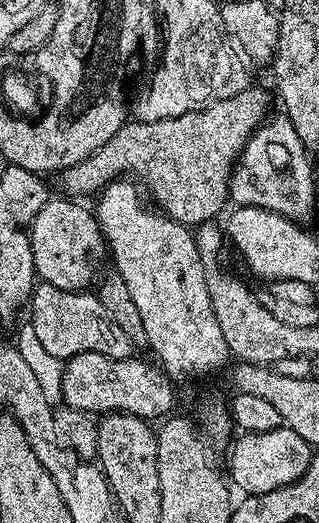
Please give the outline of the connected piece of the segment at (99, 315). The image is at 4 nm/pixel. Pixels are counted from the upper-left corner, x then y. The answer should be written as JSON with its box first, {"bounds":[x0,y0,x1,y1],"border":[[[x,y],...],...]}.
{"bounds":[29,281,128,360],"border":[[[40,281],[31,293],[30,310],[29,325],[37,332],[37,340],[41,340],[49,356],[66,360],[81,352],[101,352],[111,358],[128,357],[128,345],[120,338],[121,328],[113,325],[94,293],[62,290]]]}

